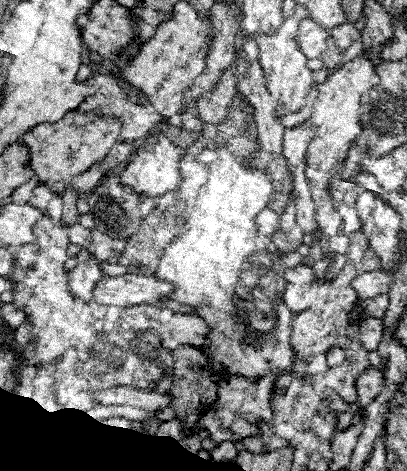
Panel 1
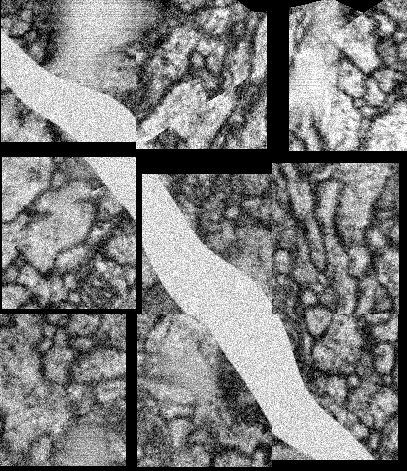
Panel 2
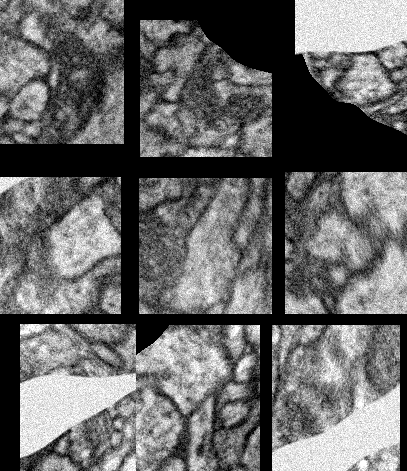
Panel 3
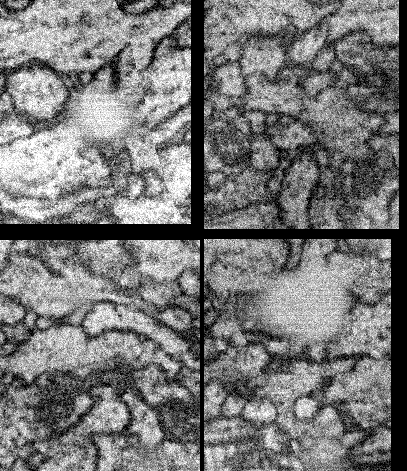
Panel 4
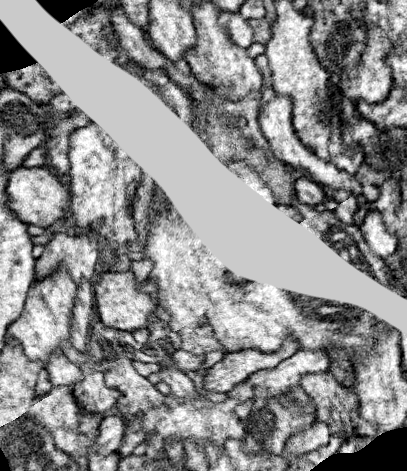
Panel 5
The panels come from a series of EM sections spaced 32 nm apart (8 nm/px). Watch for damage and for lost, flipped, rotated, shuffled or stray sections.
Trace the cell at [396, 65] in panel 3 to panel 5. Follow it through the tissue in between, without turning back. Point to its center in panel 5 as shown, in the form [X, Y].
[242, 31]

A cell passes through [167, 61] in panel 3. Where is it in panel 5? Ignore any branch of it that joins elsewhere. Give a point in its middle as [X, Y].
[332, 400]

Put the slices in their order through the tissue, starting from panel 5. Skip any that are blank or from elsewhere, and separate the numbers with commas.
5, 4, 1, 2, 3

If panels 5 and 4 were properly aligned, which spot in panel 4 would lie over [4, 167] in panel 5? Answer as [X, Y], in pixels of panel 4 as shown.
[0, 74]

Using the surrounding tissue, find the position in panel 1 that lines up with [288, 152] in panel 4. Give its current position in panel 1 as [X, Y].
[103, 272]

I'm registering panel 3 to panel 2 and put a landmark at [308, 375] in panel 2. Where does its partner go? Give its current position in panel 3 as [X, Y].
[61, 48]

